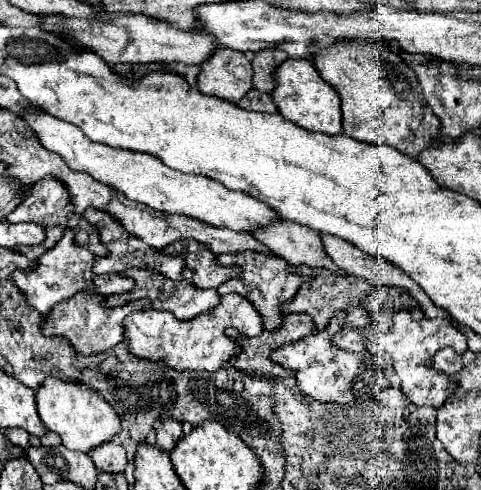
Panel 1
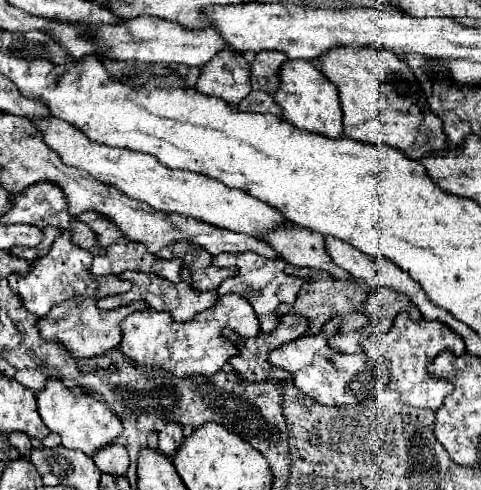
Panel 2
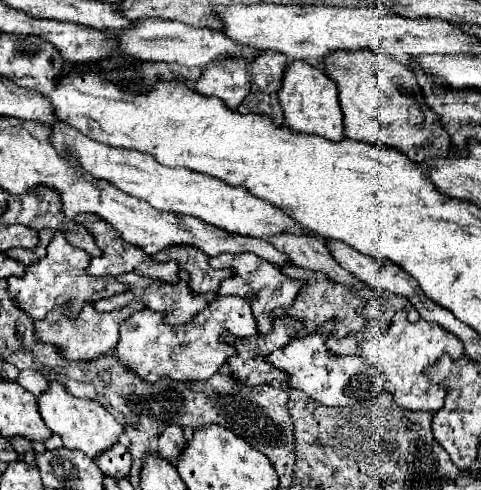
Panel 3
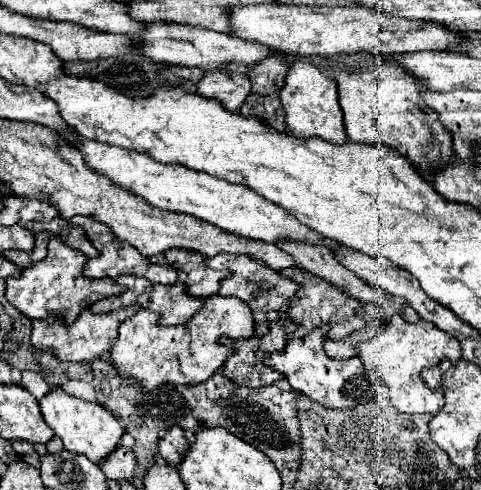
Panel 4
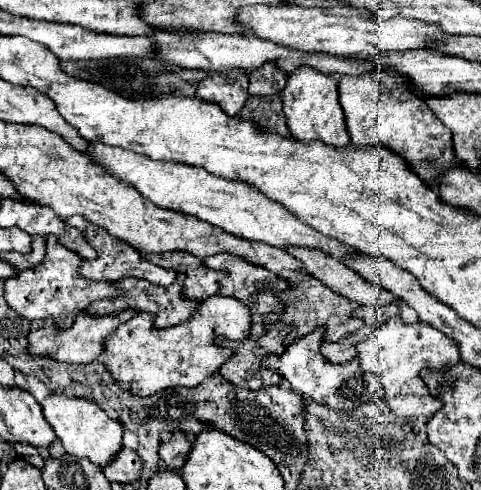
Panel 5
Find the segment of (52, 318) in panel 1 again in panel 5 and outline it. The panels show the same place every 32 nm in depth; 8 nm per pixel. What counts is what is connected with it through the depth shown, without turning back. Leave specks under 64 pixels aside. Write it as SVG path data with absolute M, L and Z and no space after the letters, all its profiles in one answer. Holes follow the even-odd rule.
M116 312L112 316L88 316L78 314L74 318L74 324L66 330L56 330L52 320L32 320L30 332L28 332L28 348L26 352L30 356L48 356L58 362L70 362L70 364L90 364L100 356L100 344L104 342L104 336L114 332L122 322L130 320L136 312Z

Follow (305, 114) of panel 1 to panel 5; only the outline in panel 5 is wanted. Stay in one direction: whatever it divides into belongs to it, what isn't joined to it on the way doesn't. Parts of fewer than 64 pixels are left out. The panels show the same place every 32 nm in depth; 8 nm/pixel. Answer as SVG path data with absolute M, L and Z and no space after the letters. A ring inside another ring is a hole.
M298 68L296 72L292 72L292 76L288 76L286 88L282 90L282 102L286 112L286 124L296 140L320 140L336 148L346 148L350 144L344 110L338 102L338 80L334 76L324 76L314 68Z

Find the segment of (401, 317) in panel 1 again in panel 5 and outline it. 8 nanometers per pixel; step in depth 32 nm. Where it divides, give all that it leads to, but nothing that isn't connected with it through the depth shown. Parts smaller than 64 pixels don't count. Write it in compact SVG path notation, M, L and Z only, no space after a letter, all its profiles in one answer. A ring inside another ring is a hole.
M392 316L384 324L380 324L378 330L368 336L368 340L356 344L356 350L360 352L360 368L380 378L380 394L390 412L398 418L434 416L442 408L442 404L440 400L436 400L436 396L430 396L426 384L420 380L418 374L422 368L436 372L460 362L460 354L454 340L446 338L440 330L434 330L424 322L404 324L400 316Z

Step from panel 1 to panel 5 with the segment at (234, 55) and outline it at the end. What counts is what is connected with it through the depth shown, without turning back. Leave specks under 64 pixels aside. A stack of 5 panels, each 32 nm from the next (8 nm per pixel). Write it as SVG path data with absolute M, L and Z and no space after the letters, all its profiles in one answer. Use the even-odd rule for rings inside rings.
M210 72L196 90L196 96L204 102L218 104L228 116L238 116L240 108L244 106L248 98L248 80L246 74L220 74ZM238 76L238 80L234 78Z

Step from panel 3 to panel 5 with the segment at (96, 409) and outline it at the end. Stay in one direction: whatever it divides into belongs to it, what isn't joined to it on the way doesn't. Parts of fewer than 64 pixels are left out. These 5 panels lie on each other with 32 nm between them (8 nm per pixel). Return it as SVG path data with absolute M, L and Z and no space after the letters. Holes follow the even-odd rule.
M50 394L42 400L42 410L46 422L54 428L64 450L76 458L88 458L92 464L104 468L122 450L122 426L106 416L106 412L90 400L66 398L62 394Z

